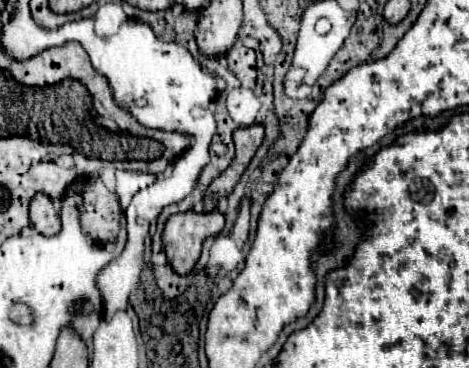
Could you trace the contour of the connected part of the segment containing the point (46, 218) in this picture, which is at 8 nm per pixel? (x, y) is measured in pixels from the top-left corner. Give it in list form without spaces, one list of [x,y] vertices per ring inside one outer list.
[[[36,193],[30,203],[30,221],[42,235],[56,235],[62,227],[60,213],[54,209],[52,199],[44,193]]]

